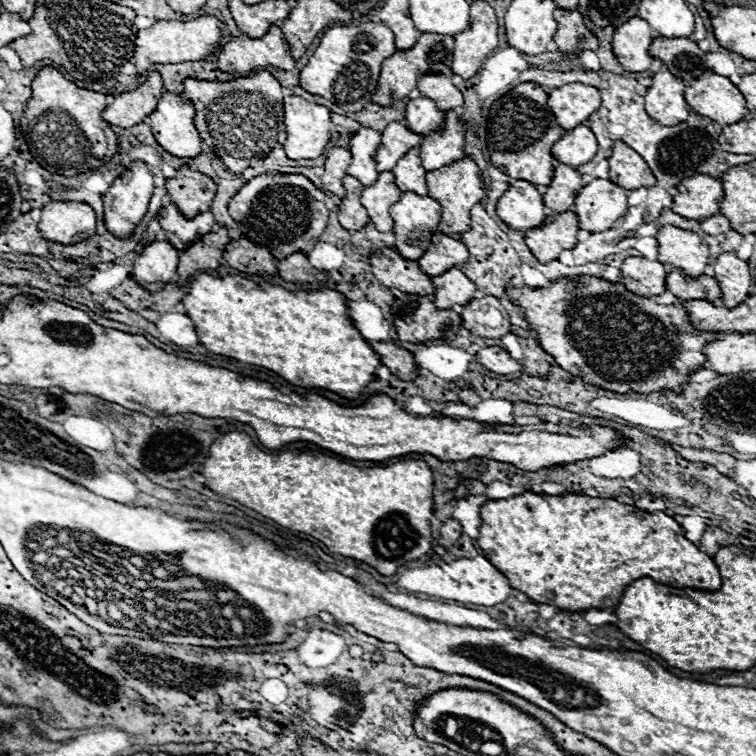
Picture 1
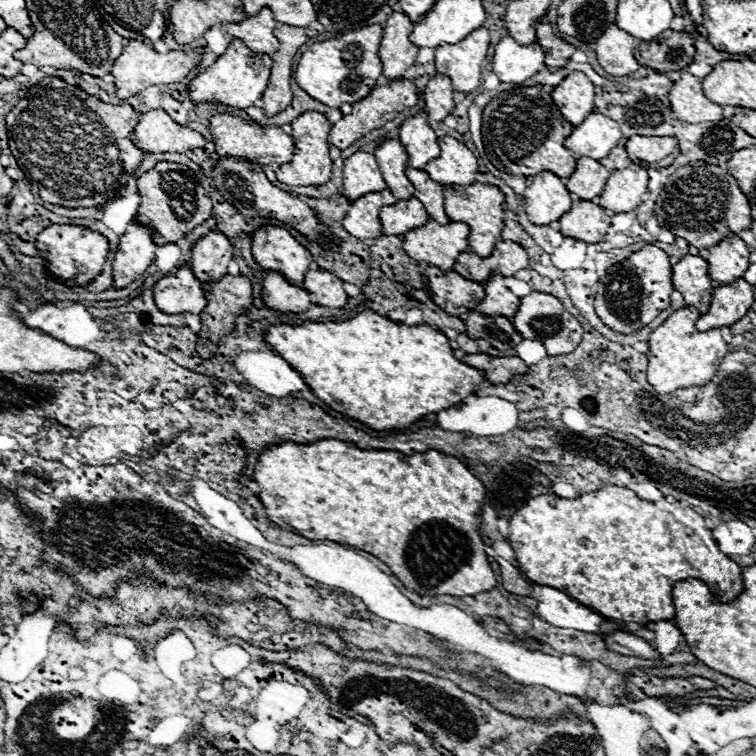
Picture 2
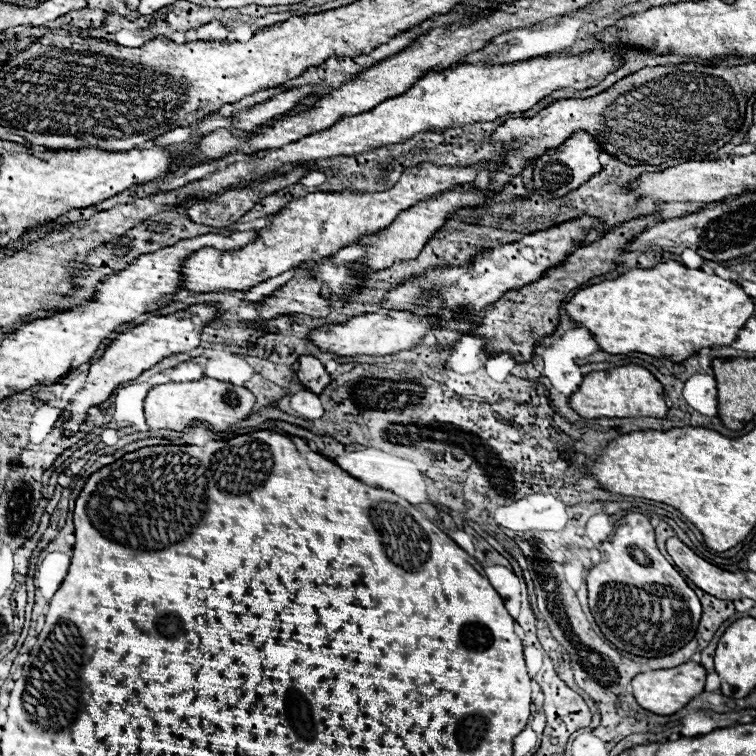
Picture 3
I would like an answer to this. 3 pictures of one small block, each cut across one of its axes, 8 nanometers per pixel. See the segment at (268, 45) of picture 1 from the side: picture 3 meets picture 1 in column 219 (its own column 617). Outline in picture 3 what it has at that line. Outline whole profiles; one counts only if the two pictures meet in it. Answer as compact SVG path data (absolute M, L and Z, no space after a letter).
M594 50L582 56L550 56L550 58L528 58L522 62L500 64L500 66L478 66L462 64L442 72L432 72L420 78L408 92L380 102L376 108L346 116L324 132L310 134L294 144L274 150L262 150L250 154L244 162L234 162L228 168L182 188L180 200L188 200L196 194L216 194L238 182L256 182L266 174L280 170L286 164L304 164L312 160L328 160L338 156L358 156L382 146L400 144L414 138L418 132L448 130L452 126L466 126L472 122L492 122L504 114L526 112L536 106L542 98L558 88L584 90L596 86L612 68L622 64L620 54L612 50Z

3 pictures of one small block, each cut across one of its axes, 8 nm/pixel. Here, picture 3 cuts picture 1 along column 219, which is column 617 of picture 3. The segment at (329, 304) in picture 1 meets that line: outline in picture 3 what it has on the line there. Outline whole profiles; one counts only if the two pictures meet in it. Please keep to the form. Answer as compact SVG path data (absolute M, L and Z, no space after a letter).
M668 260L650 270L634 268L618 276L616 280L604 280L600 284L580 290L568 302L566 312L572 316L574 322L578 322L578 326L586 326L600 344L600 350L608 354L642 352L648 356L682 362L702 348L730 346L738 338L746 322L754 316L754 300L742 290L740 284L732 280L724 280L716 274L692 270L682 266L680 262Z

